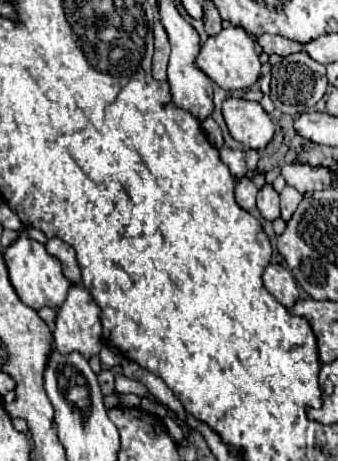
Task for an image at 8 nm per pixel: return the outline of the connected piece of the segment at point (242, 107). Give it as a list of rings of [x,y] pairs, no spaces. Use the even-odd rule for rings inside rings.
[[[227,96],[223,102],[223,118],[229,134],[245,148],[263,150],[273,138],[273,122],[259,102]]]

